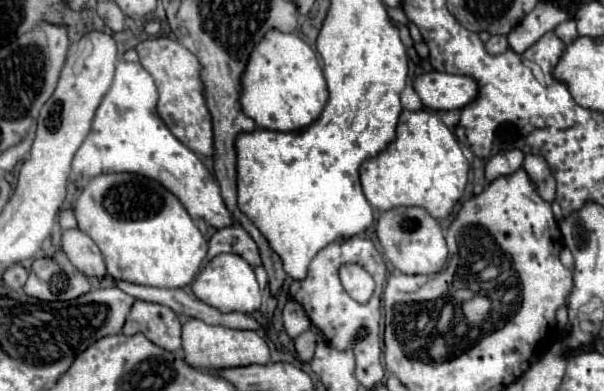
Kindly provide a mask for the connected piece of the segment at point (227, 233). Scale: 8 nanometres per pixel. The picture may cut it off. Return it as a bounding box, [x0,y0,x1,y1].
[208,221,260,265]

